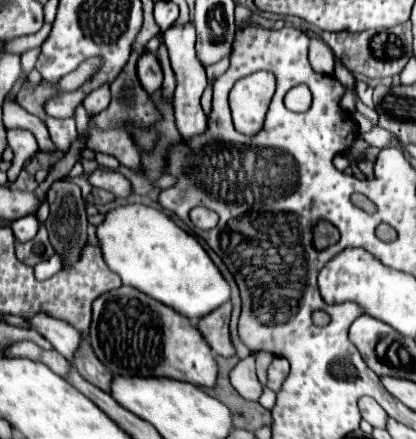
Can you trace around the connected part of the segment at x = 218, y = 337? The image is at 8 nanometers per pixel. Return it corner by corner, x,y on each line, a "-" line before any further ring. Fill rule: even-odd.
225,302
221,308
209,312
197,322
199,332
203,334
211,350
225,358
235,354
235,348
229,338
229,316
231,316
231,302

